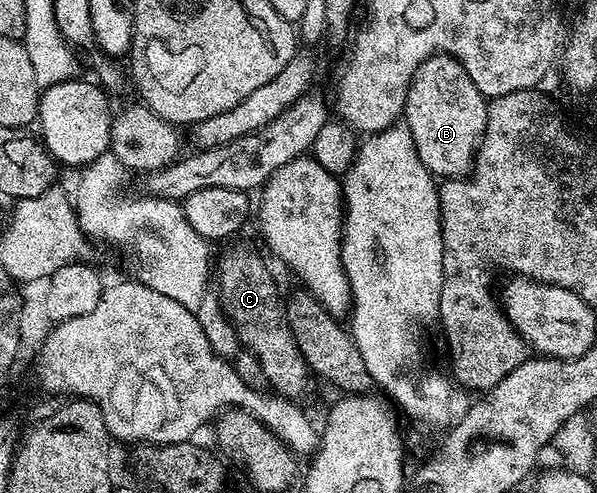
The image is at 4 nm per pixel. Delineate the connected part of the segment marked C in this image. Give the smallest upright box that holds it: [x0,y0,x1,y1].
[217,247,313,400]

